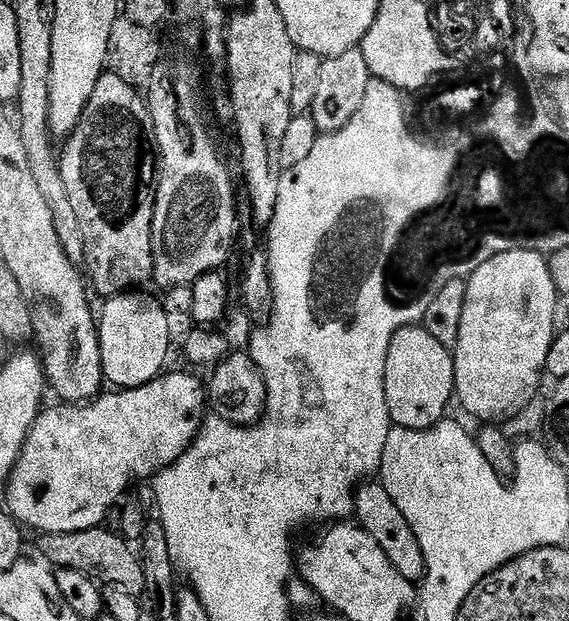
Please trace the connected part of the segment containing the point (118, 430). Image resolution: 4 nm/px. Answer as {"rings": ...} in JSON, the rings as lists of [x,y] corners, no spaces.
{"rings":[[[170,372],[161,374],[155,380],[146,382],[137,388],[126,388],[120,391],[112,390],[109,391],[109,396],[101,394],[91,402],[83,404],[64,402],[59,405],[61,408],[45,407],[37,416],[36,421],[32,423],[32,429],[28,431],[28,437],[20,451],[20,457],[16,459],[16,465],[12,468],[12,477],[8,479],[8,494],[6,497],[8,505],[6,505],[6,508],[10,515],[20,521],[25,529],[31,530],[33,528],[36,534],[53,536],[54,534],[70,534],[71,532],[98,528],[107,521],[104,519],[107,518],[108,511],[112,507],[115,509],[125,499],[128,492],[126,490],[131,486],[132,480],[144,480],[147,476],[149,479],[155,477],[156,473],[161,472],[162,469],[169,468],[192,445],[206,419],[206,388],[202,380],[199,380],[196,376],[187,376],[184,372]]]}

